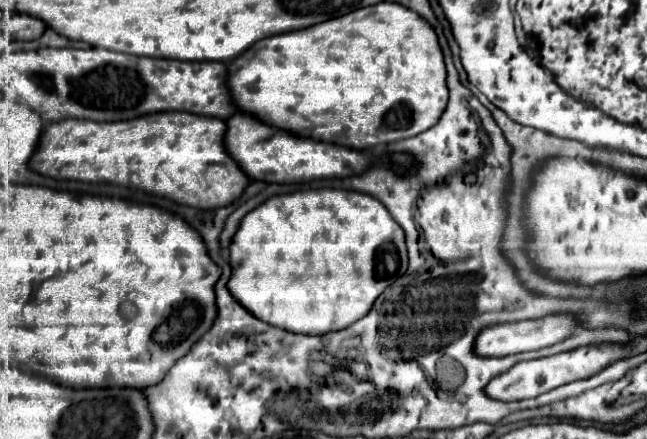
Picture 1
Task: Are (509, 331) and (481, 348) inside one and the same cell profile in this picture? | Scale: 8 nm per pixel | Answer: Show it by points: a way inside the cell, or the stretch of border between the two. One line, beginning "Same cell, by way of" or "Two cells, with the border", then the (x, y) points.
Same cell, by way of (484, 340)

